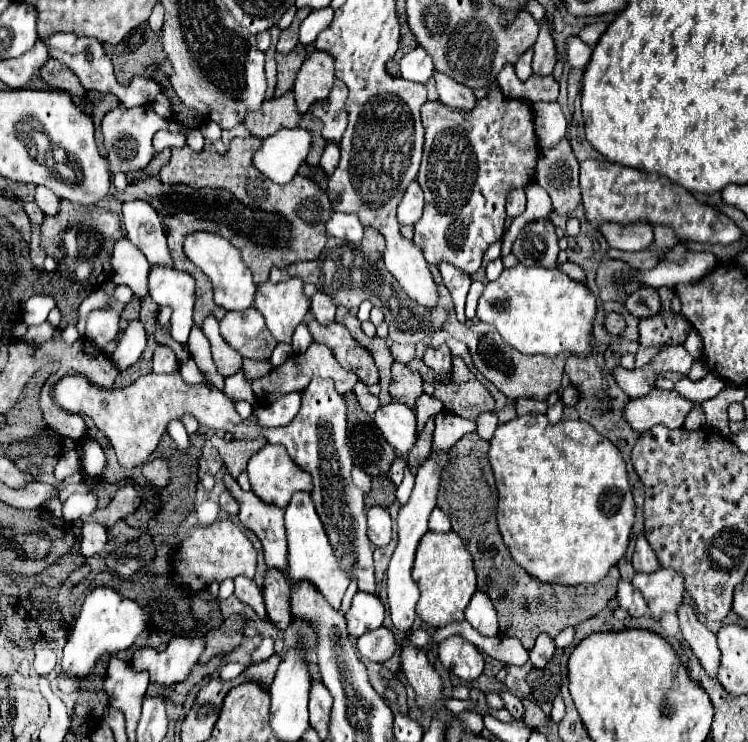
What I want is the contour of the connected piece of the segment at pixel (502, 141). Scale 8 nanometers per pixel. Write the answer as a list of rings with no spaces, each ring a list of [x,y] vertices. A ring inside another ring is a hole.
[[[497,82],[487,86],[487,96],[477,100],[473,110],[451,110],[441,102],[425,102],[421,110],[425,128],[423,160],[419,168],[419,186],[425,194],[423,218],[415,224],[413,242],[423,252],[427,264],[449,262],[467,274],[481,268],[485,250],[505,234],[505,204],[513,190],[523,190],[535,182],[539,164],[539,142],[535,134],[533,108],[525,100],[509,100]]]

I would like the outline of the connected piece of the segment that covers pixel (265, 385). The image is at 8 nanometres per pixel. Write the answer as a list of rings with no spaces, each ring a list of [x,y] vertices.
[[[313,342],[305,354],[293,354],[293,356],[289,356],[289,360],[287,360],[285,364],[273,368],[267,376],[263,376],[263,378],[259,378],[259,380],[253,380],[255,398],[257,398],[259,404],[267,406],[267,404],[273,404],[277,398],[281,398],[281,396],[285,396],[285,394],[289,394],[289,392],[303,392],[303,390],[309,386],[313,374],[321,374],[323,378],[333,378],[335,390],[337,390],[339,394],[351,392],[353,386],[359,382],[357,374],[345,370],[345,368],[335,360],[333,352],[331,352],[325,344]]]

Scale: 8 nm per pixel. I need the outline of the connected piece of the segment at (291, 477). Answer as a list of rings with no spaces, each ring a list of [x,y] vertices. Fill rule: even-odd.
[[[265,444],[259,452],[255,452],[247,464],[247,474],[251,482],[251,490],[267,504],[275,504],[277,508],[285,508],[297,490],[311,490],[311,474],[301,470],[279,444]]]

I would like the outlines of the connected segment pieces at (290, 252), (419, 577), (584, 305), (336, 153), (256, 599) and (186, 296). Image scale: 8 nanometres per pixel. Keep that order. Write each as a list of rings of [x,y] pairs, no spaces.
[[[249,136],[249,138],[233,138],[231,148],[227,150],[225,156],[217,154],[213,148],[205,148],[203,152],[193,152],[189,146],[183,148],[173,148],[169,164],[161,172],[161,180],[167,184],[185,184],[191,188],[203,188],[203,186],[213,186],[213,188],[225,188],[235,194],[241,202],[245,202],[251,208],[261,208],[261,210],[277,210],[281,212],[291,224],[293,224],[293,240],[291,248],[279,250],[279,248],[263,248],[255,246],[253,242],[245,238],[235,238],[235,246],[241,250],[241,256],[247,264],[247,268],[253,272],[253,280],[257,284],[265,282],[269,276],[269,270],[273,266],[277,268],[287,268],[295,260],[315,260],[323,252],[327,244],[327,230],[325,224],[333,216],[333,208],[329,202],[329,196],[325,190],[321,190],[311,178],[295,176],[293,182],[289,184],[275,184],[267,176],[259,174],[257,168],[253,166],[253,156],[261,146],[261,138]]]
[[[427,532],[417,548],[413,564],[413,580],[419,586],[421,598],[417,602],[417,616],[431,628],[441,628],[451,622],[465,620],[465,608],[477,590],[473,558],[455,532],[433,534]]]
[[[517,264],[515,268],[505,268],[501,276],[495,282],[489,282],[479,298],[477,304],[477,318],[485,324],[491,324],[497,328],[505,344],[513,346],[515,350],[523,354],[543,354],[549,358],[555,358],[559,354],[563,356],[577,356],[577,358],[589,358],[595,352],[595,336],[593,336],[593,322],[597,316],[597,300],[589,292],[589,288],[581,282],[571,280],[561,270],[553,268],[525,268]]]
[[[329,142],[323,156],[321,156],[321,168],[327,172],[327,174],[333,174],[337,164],[339,164],[339,158],[341,158],[341,150],[339,150],[339,144],[333,144]]]
[[[243,576],[235,578],[235,596],[243,602],[247,602],[261,618],[265,618],[265,604],[263,604],[263,592],[257,588],[253,580],[247,580]]]
[[[153,266],[149,272],[149,294],[159,306],[173,310],[171,336],[185,346],[193,328],[195,308],[195,278],[167,266]]]

